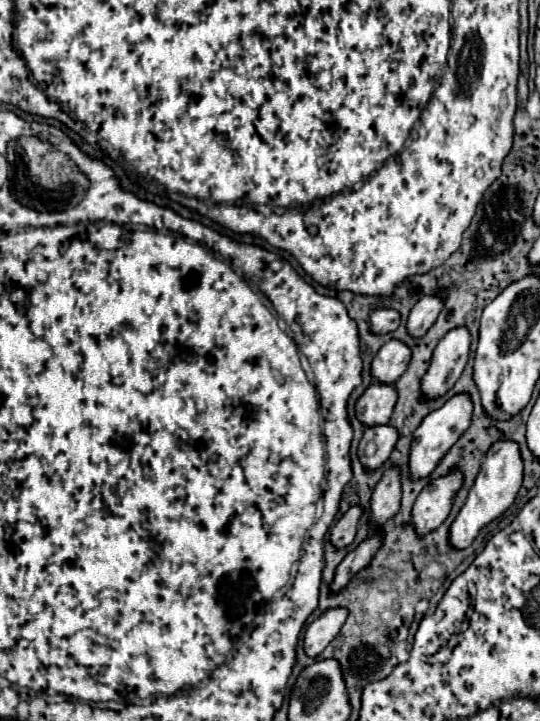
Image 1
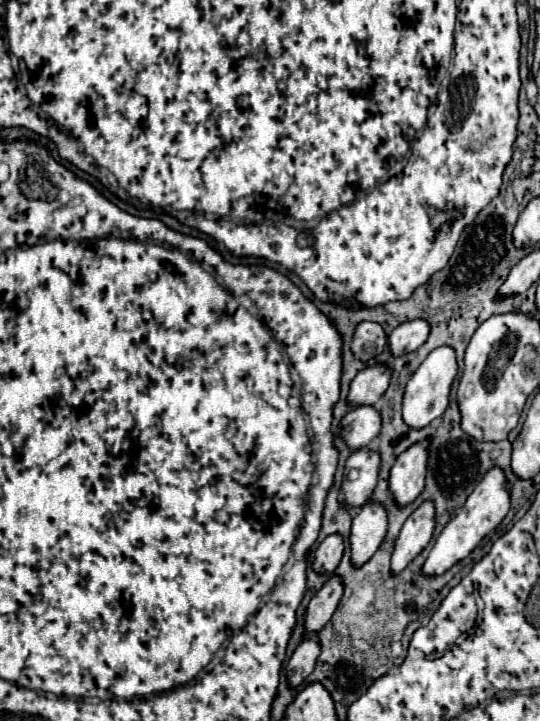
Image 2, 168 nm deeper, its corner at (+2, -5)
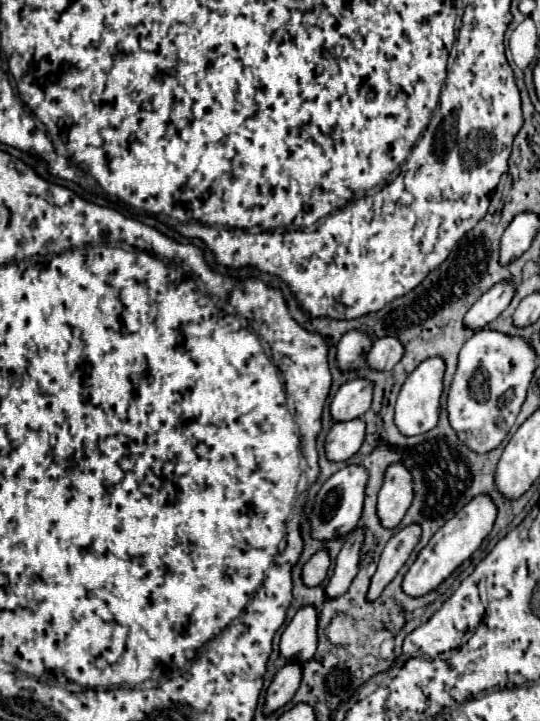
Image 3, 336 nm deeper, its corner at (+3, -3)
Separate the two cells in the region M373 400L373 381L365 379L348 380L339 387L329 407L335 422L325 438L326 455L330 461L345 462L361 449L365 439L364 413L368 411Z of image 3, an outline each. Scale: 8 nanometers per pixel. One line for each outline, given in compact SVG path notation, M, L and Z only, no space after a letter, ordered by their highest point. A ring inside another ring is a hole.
M365 379L348 380L339 387L329 407L332 420L350 421L363 418L373 400L373 381Z
M364 418L337 421L326 434L326 455L330 461L345 462L361 449L364 439Z

